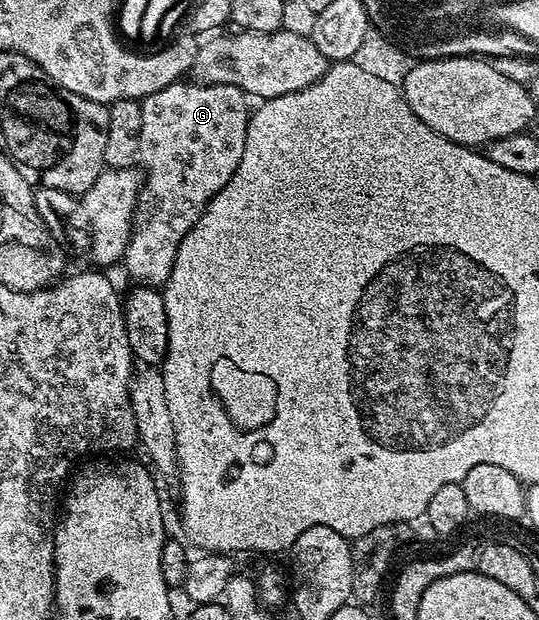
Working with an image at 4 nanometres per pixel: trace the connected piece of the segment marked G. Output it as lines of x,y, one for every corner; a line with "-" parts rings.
180,80
173,82
169,87
159,88
159,92
151,92
145,98
140,99
141,111
143,112
143,125
139,131
139,148
137,149
137,162
143,171
143,186
147,191
147,198
153,202
149,202
140,207
139,213
133,219
133,235
129,238
129,243
125,249
123,259
123,267
134,279
134,283
142,286
152,286
154,288
164,287
166,280
169,279
169,270
173,266
173,258
177,255
179,244
183,240
183,236
192,228
194,222
201,216
202,210
208,206
211,199
218,194
227,184
227,180
231,180
231,176
235,176
235,168
239,168
239,160
243,156
243,148
247,140
247,124
249,123
249,115
251,113
250,99
244,90
240,90
237,86
231,84
198,84
193,80

